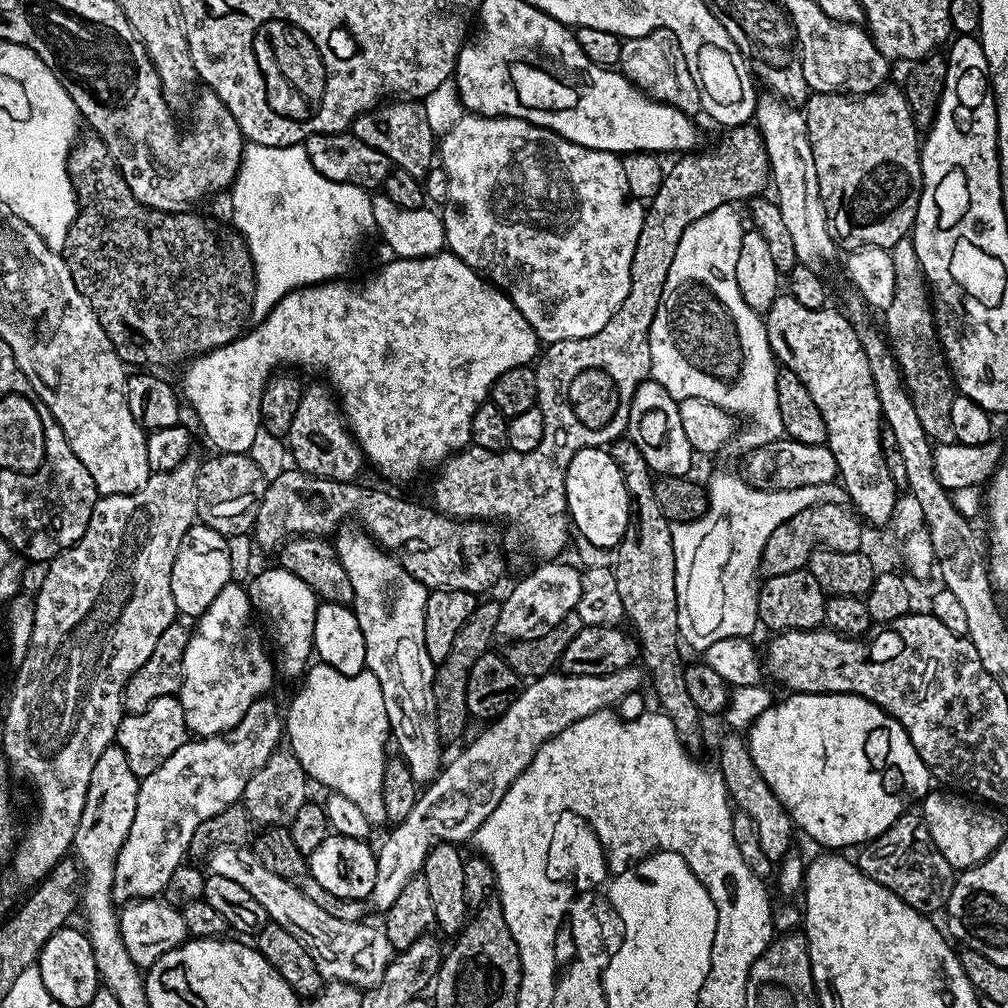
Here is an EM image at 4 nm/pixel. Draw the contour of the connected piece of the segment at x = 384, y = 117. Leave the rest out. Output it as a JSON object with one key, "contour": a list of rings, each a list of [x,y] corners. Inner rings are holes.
{"contour":[[[389,99],[359,116],[352,124],[350,132],[362,142],[366,142],[366,146],[382,150],[382,154],[386,154],[390,163],[414,174],[416,180],[423,181],[434,167],[434,157],[438,152],[438,136],[430,130],[426,110],[420,100]]]}

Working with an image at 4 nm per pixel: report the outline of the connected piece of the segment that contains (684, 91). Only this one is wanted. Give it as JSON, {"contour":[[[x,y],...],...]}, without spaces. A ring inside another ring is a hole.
{"contour":[[[656,28],[645,36],[625,39],[620,45],[618,68],[645,96],[651,96],[653,100],[659,100],[662,104],[669,104],[689,114],[701,111],[694,74],[690,74],[690,66],[686,66],[686,58],[670,30]]]}

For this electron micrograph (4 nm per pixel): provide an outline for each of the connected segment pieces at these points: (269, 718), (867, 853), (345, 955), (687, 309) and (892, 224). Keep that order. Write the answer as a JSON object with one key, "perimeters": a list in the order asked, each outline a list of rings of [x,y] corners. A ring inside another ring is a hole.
{"perimeters":[[[[269,698],[255,700],[242,714],[242,722],[234,726],[228,732],[220,732],[217,736],[203,736],[201,738],[189,738],[184,741],[154,774],[143,777],[140,780],[140,793],[138,794],[138,806],[134,810],[134,821],[131,822],[130,833],[126,836],[122,850],[119,851],[115,862],[114,882],[112,883],[112,899],[118,904],[128,904],[139,899],[151,899],[161,895],[169,882],[171,874],[182,863],[185,863],[188,851],[188,843],[194,838],[194,830],[206,822],[206,818],[214,818],[218,810],[216,795],[220,788],[236,788],[236,792],[243,794],[246,790],[246,782],[281,747],[282,737],[286,732],[286,720],[279,708]]],[[[909,810],[900,816],[877,840],[870,840],[859,849],[858,867],[874,882],[886,886],[902,902],[906,902],[914,910],[925,914],[933,914],[947,905],[954,879],[954,869],[946,858],[934,846],[934,838],[930,838],[930,830],[926,826],[923,815]]],[[[247,847],[214,848],[206,857],[207,871],[214,876],[231,878],[238,882],[252,897],[258,906],[266,910],[269,921],[282,930],[287,930],[306,946],[306,950],[316,959],[316,969],[325,981],[341,980],[343,984],[353,984],[355,988],[367,990],[380,983],[384,972],[394,959],[394,949],[386,938],[383,927],[376,928],[369,922],[342,922],[334,914],[326,914],[322,906],[310,902],[306,894],[293,881],[282,878],[270,870],[257,858],[255,851]]],[[[725,206],[712,210],[682,234],[674,262],[670,265],[670,274],[666,274],[666,286],[658,302],[654,322],[650,326],[650,376],[677,402],[686,398],[702,398],[737,417],[745,416],[752,425],[745,430],[744,440],[749,449],[754,449],[781,439],[784,427],[782,414],[778,414],[778,361],[772,355],[768,331],[761,313],[746,306],[742,290],[738,290],[738,246],[742,246],[746,224],[740,221],[734,209]]],[[[885,86],[869,92],[867,96],[812,92],[806,101],[806,119],[817,170],[817,188],[832,235],[843,247],[845,244],[848,250],[866,247],[892,249],[903,236],[912,231],[922,187],[922,140],[903,91],[899,87]]]]}

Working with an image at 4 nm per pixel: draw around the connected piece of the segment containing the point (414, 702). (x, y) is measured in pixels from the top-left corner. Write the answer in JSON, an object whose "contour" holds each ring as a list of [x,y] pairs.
{"contour":[[[341,527],[335,533],[334,547],[352,587],[354,611],[358,626],[362,626],[362,638],[366,638],[366,668],[378,678],[378,686],[382,686],[386,724],[392,727],[392,736],[400,747],[399,755],[410,766],[416,781],[431,782],[442,767],[442,737],[440,727],[436,725],[432,685],[436,665],[430,654],[426,654],[424,641],[429,589],[407,571],[397,557],[396,561],[387,556],[366,533],[348,527]]]}

